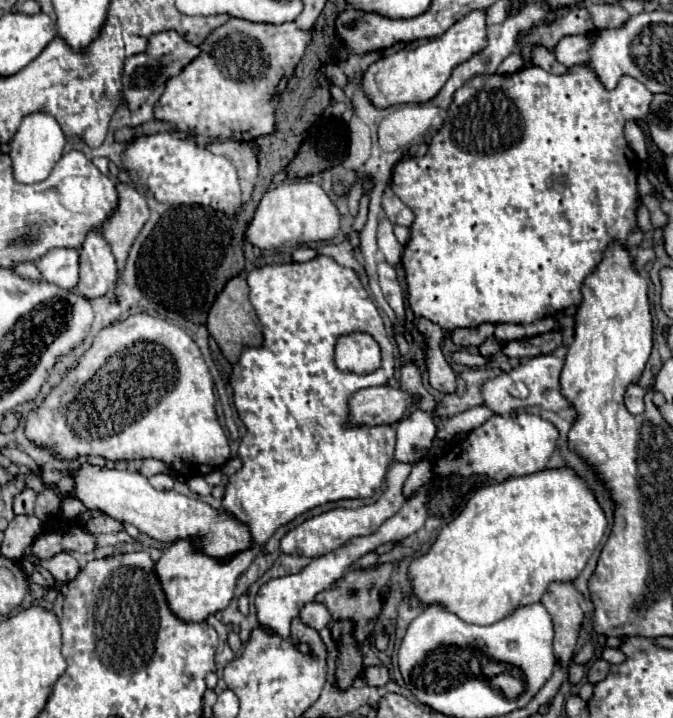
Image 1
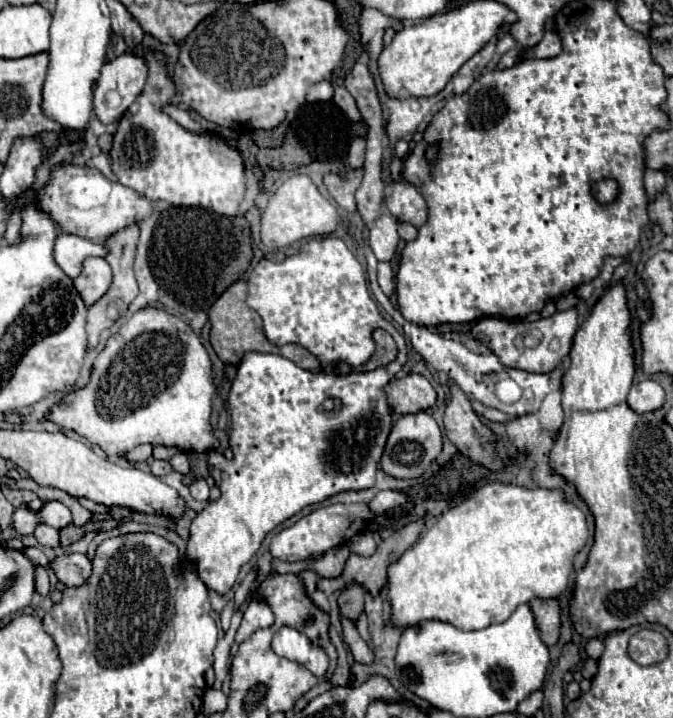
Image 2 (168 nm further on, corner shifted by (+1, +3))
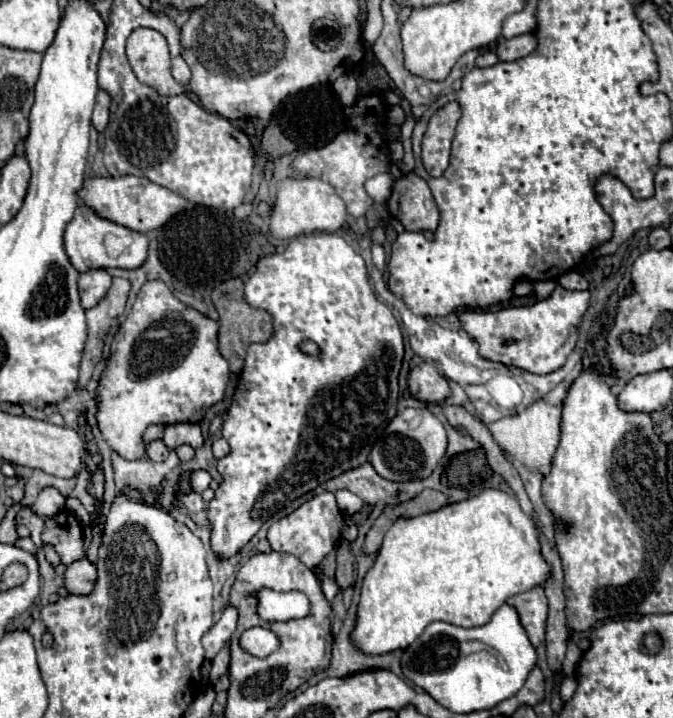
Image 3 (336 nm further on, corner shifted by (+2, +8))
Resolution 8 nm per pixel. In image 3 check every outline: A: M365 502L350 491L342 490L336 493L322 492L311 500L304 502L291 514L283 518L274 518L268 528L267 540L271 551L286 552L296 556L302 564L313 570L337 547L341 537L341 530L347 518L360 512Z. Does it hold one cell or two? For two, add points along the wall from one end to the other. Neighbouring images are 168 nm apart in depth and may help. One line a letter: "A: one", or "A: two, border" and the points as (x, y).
A: two, border (335, 493), (335, 502), (346, 518)

